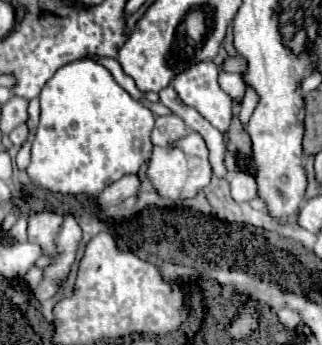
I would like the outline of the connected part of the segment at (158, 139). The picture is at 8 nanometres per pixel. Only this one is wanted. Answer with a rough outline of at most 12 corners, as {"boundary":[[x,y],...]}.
{"boundary":[[156,116],[152,144],[168,146],[188,132],[174,116]]}

